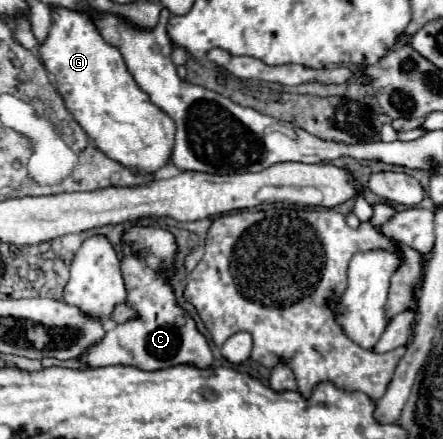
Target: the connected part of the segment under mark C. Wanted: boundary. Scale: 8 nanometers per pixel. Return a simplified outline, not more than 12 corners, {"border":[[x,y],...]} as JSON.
{"border":[[131,226],[121,274],[135,318],[89,366],[209,368],[213,354],[171,286],[177,240]]}

